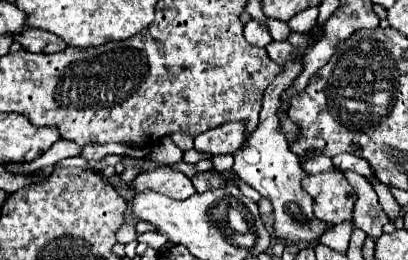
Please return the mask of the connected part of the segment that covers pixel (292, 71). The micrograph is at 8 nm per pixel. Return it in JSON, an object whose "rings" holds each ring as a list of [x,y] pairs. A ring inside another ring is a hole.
{"rings":[[[314,25],[308,33],[308,43],[294,47],[292,51],[292,59],[286,61],[282,65],[282,73],[272,81],[272,85],[268,87],[268,91],[264,93],[264,101],[262,101],[262,111],[260,111],[260,123],[254,131],[254,135],[250,135],[248,139],[248,147],[242,147],[240,151],[234,153],[234,173],[248,183],[250,187],[254,187],[262,197],[268,197],[272,207],[274,207],[274,229],[276,235],[280,239],[288,239],[288,241],[316,241],[320,239],[320,235],[330,227],[328,223],[320,223],[320,219],[314,217],[312,213],[312,197],[302,189],[302,177],[306,175],[300,167],[300,159],[296,159],[296,155],[292,155],[286,135],[282,133],[280,127],[280,107],[282,107],[282,93],[288,91],[288,87],[292,87],[292,83],[298,79],[300,71],[302,71],[302,57],[304,51],[314,45],[316,41],[320,41],[322,35],[322,25]]]}

